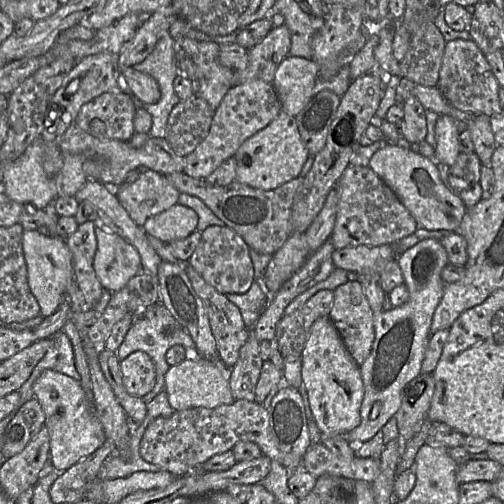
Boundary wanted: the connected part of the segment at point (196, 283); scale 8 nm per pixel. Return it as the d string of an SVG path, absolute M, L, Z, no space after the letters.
M188 263L186 273L207 313L219 358L228 367L234 367L240 349L249 337L249 330L243 322L238 307L208 284Z

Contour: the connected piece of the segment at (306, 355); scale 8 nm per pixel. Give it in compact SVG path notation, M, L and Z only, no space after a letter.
M328 316L313 323L301 360L302 380L317 427L323 434L345 436L360 423L363 383L360 366L351 357Z

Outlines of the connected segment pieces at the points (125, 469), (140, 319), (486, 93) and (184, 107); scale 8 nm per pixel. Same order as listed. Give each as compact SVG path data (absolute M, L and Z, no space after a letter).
M131 426L129 458L123 459L120 456L112 456L101 467L98 478L115 479L127 477L139 471L160 471L161 469L158 466L145 461L140 455L140 443L144 432L145 429L138 429L138 426Z
M156 303L145 309L145 313L134 318L130 329L125 335L121 345L115 351L119 361L124 360L135 351L143 351L152 359L156 370L156 382L154 388L142 399L145 403L151 401L157 394L164 390L165 375L170 366L166 361L166 352L174 345L181 345L186 350L186 357L201 357L190 335L173 318L162 303Z
M455 39L446 42L437 88L455 108L473 114L489 117L500 113L500 86L488 64L485 55L474 41Z
M193 94L175 105L169 115L165 140L180 156L191 153L208 135L215 111Z

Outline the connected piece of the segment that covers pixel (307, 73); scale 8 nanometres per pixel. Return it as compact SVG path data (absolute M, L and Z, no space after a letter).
M286 56L273 80L282 110L296 117L312 96L317 78L318 66L312 59Z

